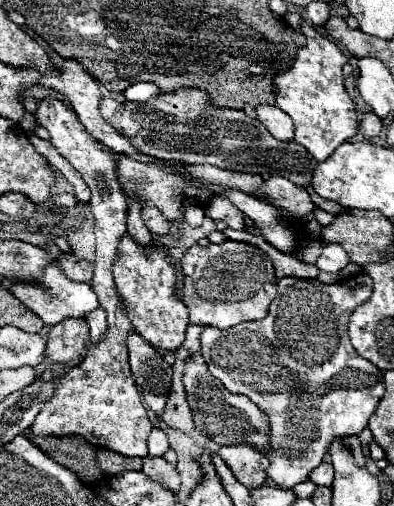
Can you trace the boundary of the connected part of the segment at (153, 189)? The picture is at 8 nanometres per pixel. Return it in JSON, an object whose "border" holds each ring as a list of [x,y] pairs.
{"border":[[[111,152],[115,158],[117,158],[117,174],[119,174],[119,182],[123,184],[125,188],[125,194],[129,198],[139,198],[143,202],[153,202],[163,214],[165,218],[169,218],[171,222],[175,220],[181,220],[183,214],[185,214],[185,208],[191,206],[191,204],[205,204],[213,194],[219,194],[219,196],[225,196],[221,192],[219,186],[229,186],[229,188],[239,188],[241,192],[245,194],[251,194],[255,192],[261,184],[263,184],[263,178],[259,174],[241,174],[241,172],[231,172],[231,170],[221,170],[221,168],[215,168],[211,164],[201,164],[201,166],[191,166],[191,164],[181,164],[187,168],[187,172],[199,182],[199,184],[189,184],[183,176],[171,172],[169,168],[159,168],[159,166],[153,166],[153,164],[143,164],[143,162],[137,162],[129,156],[121,156],[121,154],[115,154]]]}

